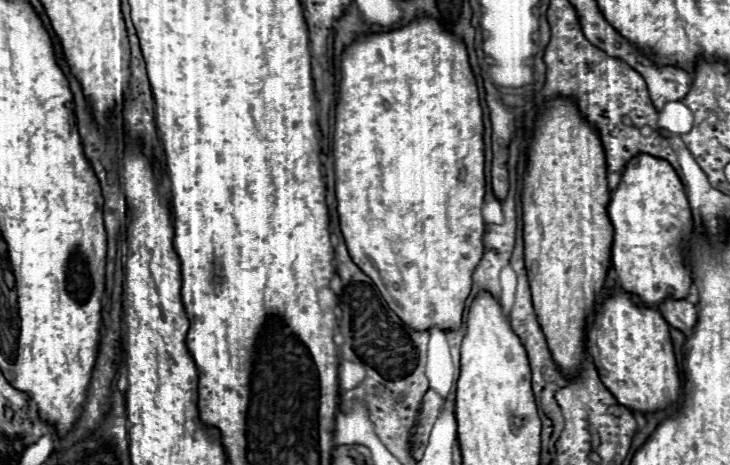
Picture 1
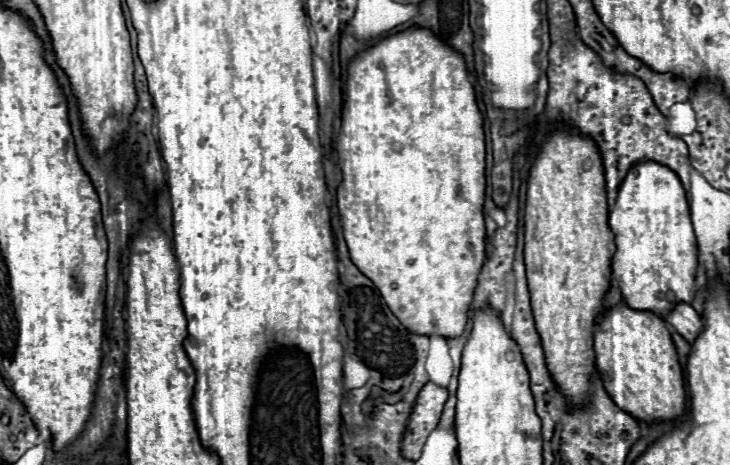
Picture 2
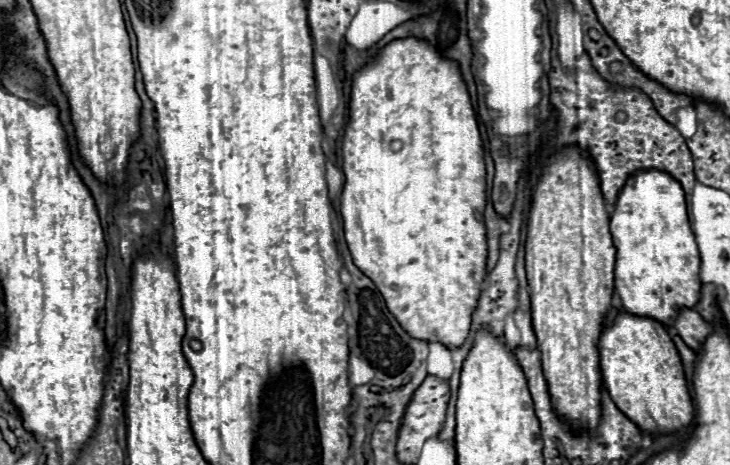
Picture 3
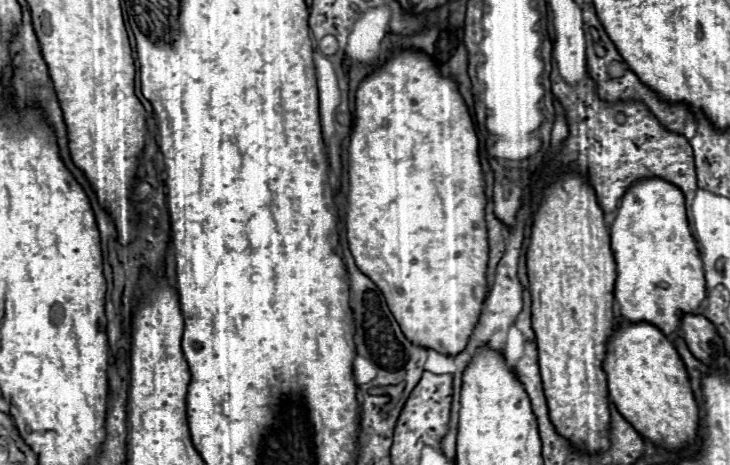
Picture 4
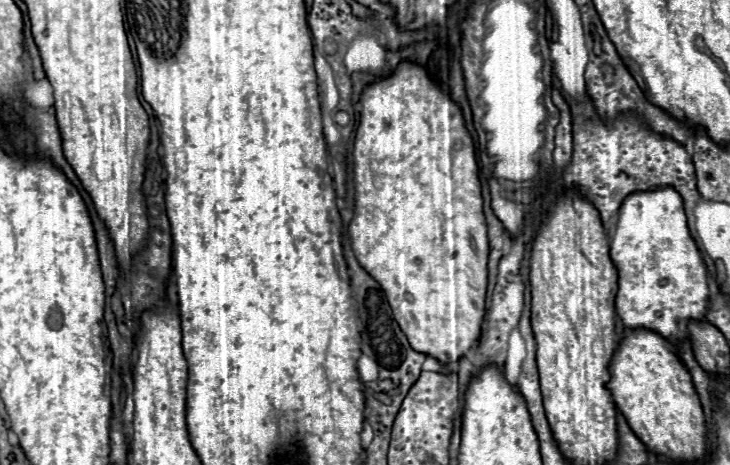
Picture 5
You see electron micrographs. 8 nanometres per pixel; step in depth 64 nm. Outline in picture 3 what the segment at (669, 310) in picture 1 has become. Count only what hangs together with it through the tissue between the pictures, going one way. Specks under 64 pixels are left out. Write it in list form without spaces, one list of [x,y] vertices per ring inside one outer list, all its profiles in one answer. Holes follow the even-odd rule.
[[[680,308],[678,316],[674,318],[672,326],[678,330],[682,340],[692,348],[698,350],[700,344],[710,334],[710,324],[692,308]]]

